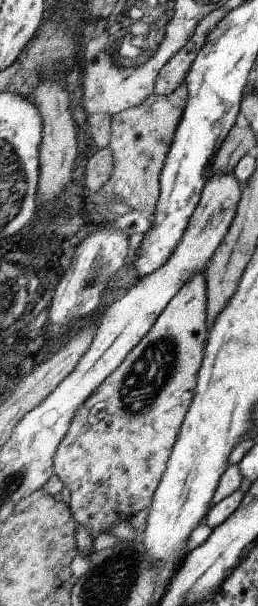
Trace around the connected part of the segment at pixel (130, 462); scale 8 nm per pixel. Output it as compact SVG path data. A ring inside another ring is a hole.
M198 274L192 279L189 279L189 282L175 295L175 298L171 299L169 306L159 315L158 322L154 324L154 328L142 342L130 352L130 355L122 366L87 399L86 403L83 403L82 407L79 407L66 438L58 448L54 464L57 475L64 480L64 485L71 490L71 504L69 507L74 521L77 525L82 525L85 529L88 529L92 535L92 539L95 539L101 532L109 532L121 521L130 520L131 517L135 516L139 511L151 507L154 495L161 485L162 476L166 472L167 465L169 465L170 456L173 454L174 447L177 445L178 436L181 434L182 424L186 418L185 413L187 413L187 409L189 409L189 403L191 403L191 399L193 399L193 393L197 390L197 376L202 367L201 359L203 359L203 353L205 353L205 345L207 345L207 341L209 341L209 339L207 339L207 337L209 337L207 323L208 297L205 293L205 279L201 277L201 274Z

